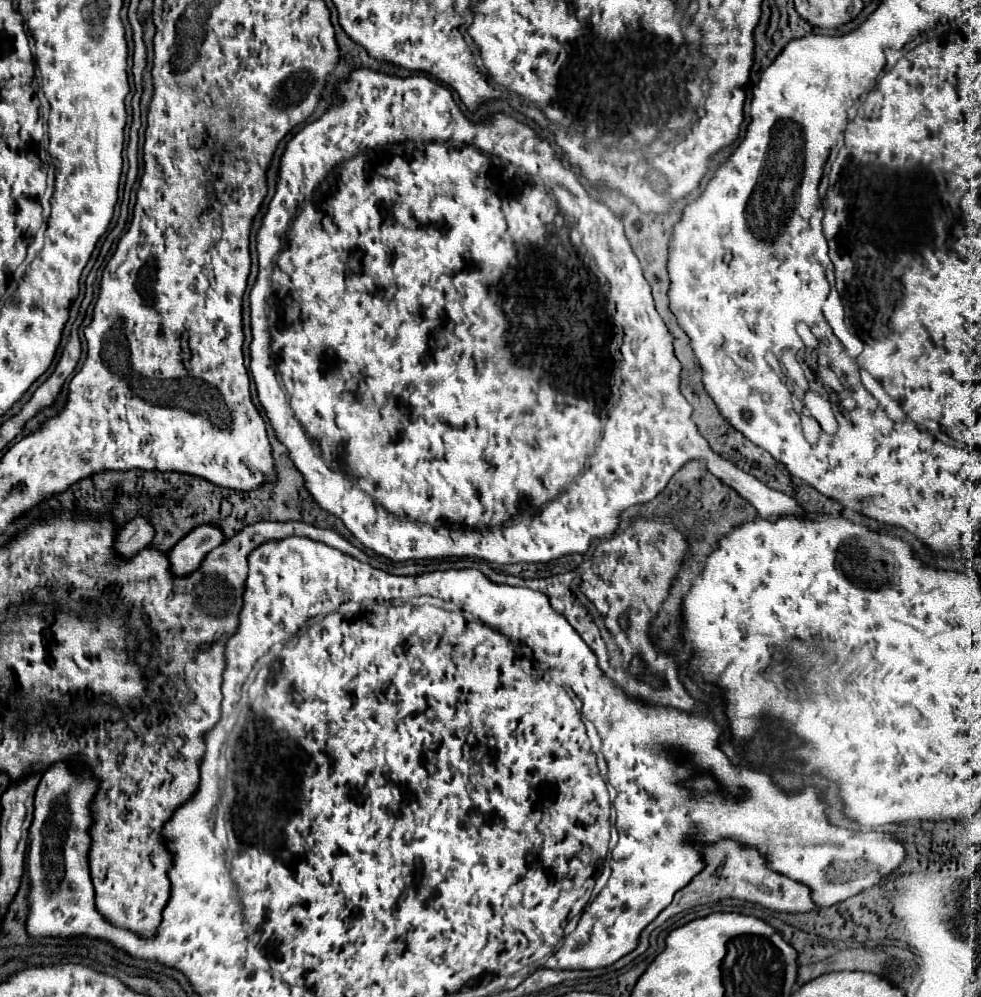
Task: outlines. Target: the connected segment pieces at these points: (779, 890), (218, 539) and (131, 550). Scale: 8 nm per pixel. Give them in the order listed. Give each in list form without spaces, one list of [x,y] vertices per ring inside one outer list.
[[[718,840],[718,844],[704,844],[702,846],[702,858],[704,858],[704,870],[692,878],[692,882],[678,890],[674,894],[674,900],[644,928],[642,936],[640,936],[640,946],[632,952],[634,956],[640,956],[642,952],[646,952],[648,948],[648,938],[650,932],[660,926],[662,922],[666,922],[668,918],[672,918],[678,912],[684,912],[686,908],[692,906],[700,906],[702,900],[706,902],[718,902],[722,898],[740,898],[740,900],[748,900],[754,904],[762,904],[770,910],[776,912],[812,912],[812,910],[820,910],[818,904],[814,904],[812,900],[812,892],[804,886],[798,884],[796,880],[790,880],[788,876],[782,876],[774,870],[770,870],[766,866],[766,856],[762,856],[754,846],[744,846],[738,844],[738,840]]]
[[[206,524],[194,528],[184,540],[180,540],[170,550],[172,572],[176,576],[186,576],[194,572],[200,566],[202,558],[206,558],[206,554],[218,548],[222,542],[224,542],[224,532],[218,526]]]
[[[136,516],[122,528],[122,532],[118,532],[116,550],[122,556],[132,556],[140,548],[146,548],[148,544],[152,544],[152,538],[154,538],[154,528],[150,520],[144,516]]]

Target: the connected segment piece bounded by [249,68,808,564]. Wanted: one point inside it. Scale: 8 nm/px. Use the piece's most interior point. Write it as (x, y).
(395, 307)

